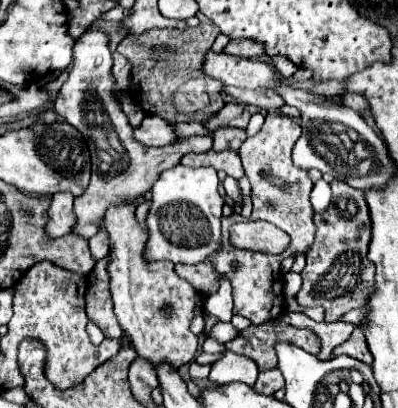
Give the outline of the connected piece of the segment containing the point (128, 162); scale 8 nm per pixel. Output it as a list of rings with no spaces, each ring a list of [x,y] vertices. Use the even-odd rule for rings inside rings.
[[[89,27],[73,45],[73,67],[53,105],[55,111],[77,131],[81,131],[89,143],[91,181],[87,191],[75,199],[75,233],[85,235],[85,239],[97,234],[97,221],[105,215],[107,207],[113,203],[123,203],[125,199],[143,197],[147,191],[151,191],[159,175],[165,169],[175,167],[185,153],[205,153],[213,145],[211,135],[187,137],[185,143],[173,143],[173,147],[147,147],[135,141],[133,127],[129,125],[117,97],[113,95],[111,67],[113,57],[109,51],[109,35],[101,27]]]

